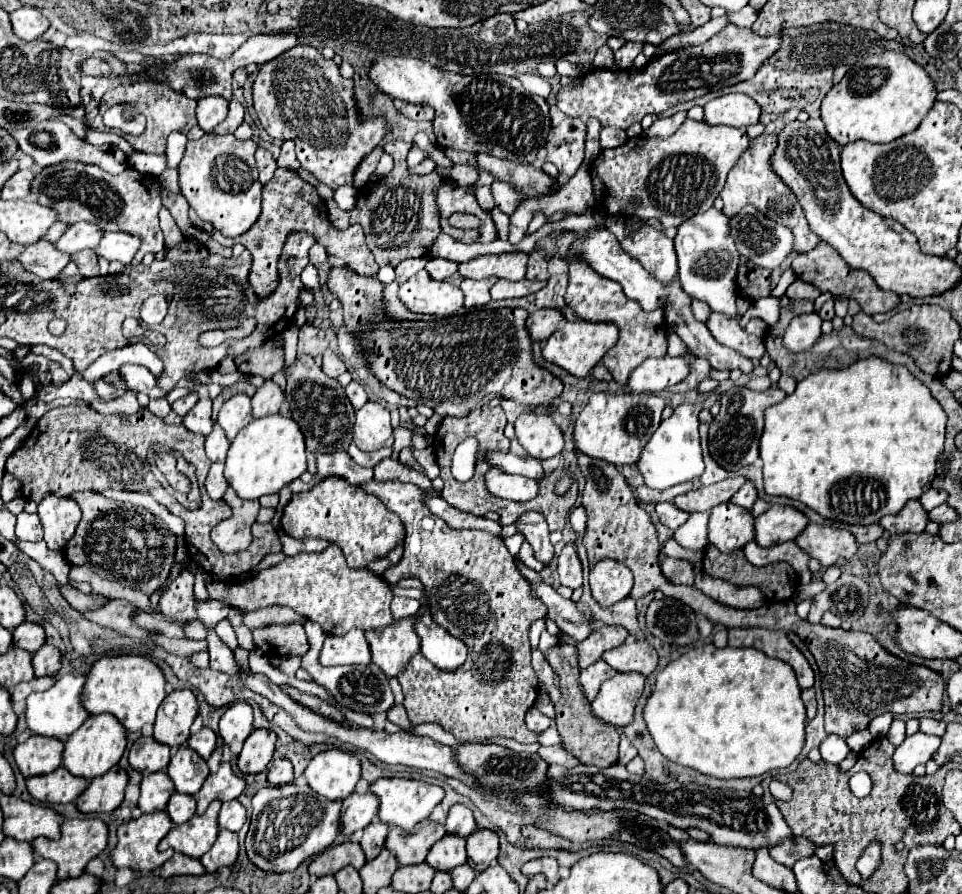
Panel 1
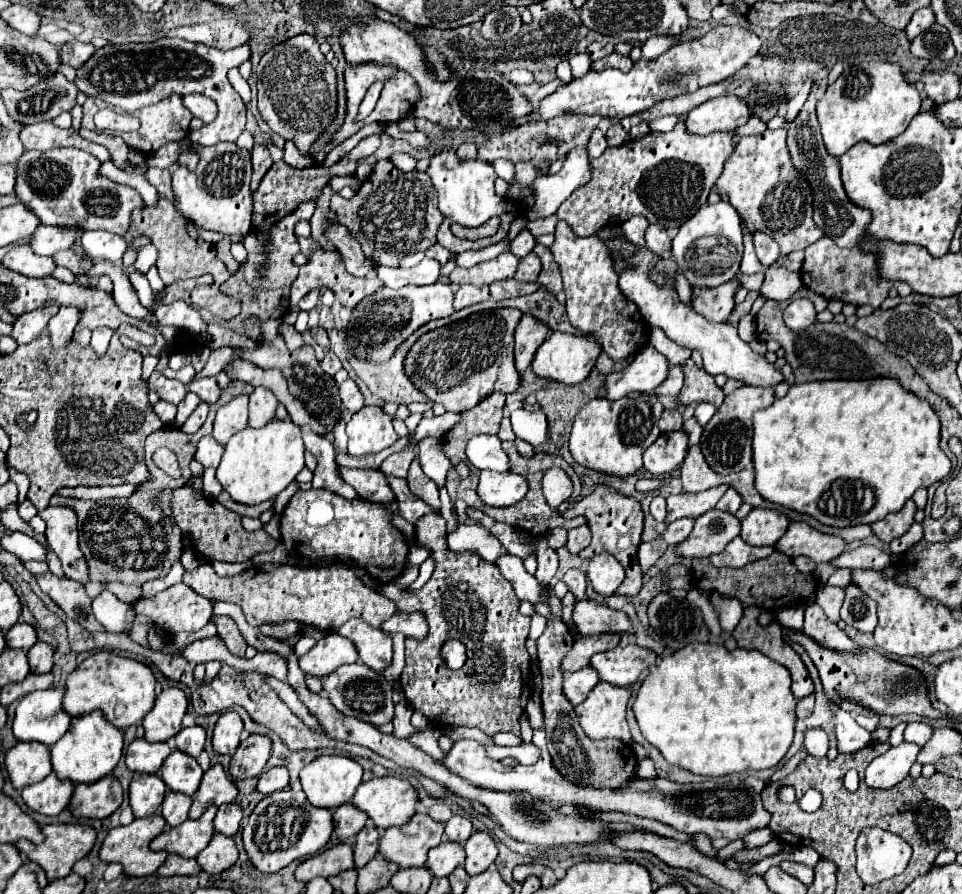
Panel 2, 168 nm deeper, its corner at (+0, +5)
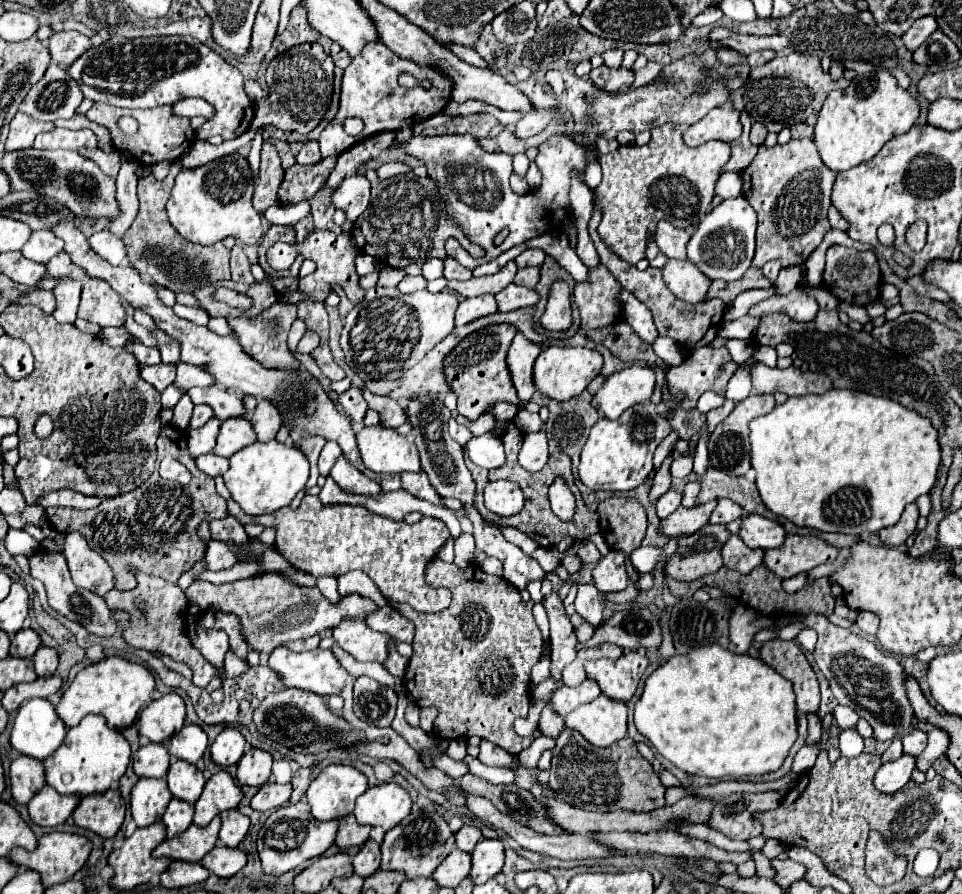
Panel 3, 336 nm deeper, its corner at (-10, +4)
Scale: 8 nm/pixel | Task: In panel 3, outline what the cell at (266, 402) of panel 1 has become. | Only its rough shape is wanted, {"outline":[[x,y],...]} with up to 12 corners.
{"outline":[[259,400],[251,416],[257,440],[273,440],[279,408]]}

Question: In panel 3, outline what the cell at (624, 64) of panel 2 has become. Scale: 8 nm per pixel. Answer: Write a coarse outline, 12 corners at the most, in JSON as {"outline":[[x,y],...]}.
{"outline":[[599,66],[591,70],[591,82],[609,92],[633,86],[631,68]]}

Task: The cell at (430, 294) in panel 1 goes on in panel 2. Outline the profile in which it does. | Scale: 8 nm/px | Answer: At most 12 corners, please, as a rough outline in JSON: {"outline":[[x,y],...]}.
{"outline":[[447,283],[361,299],[345,325],[359,359],[389,361],[419,327],[453,313]]}

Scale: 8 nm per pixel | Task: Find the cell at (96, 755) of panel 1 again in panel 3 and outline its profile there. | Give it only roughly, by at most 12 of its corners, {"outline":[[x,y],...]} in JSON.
{"outline":[[85,716],[45,764],[59,794],[99,794],[131,748],[103,716]]}

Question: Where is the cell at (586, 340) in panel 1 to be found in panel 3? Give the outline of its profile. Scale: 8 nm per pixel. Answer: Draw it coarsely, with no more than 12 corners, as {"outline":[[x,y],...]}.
{"outline":[[549,346],[535,360],[541,394],[563,402],[601,372],[597,350]]}

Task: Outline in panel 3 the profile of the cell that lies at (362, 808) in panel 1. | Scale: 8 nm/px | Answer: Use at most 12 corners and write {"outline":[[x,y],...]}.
{"outline":[[353,814],[339,820],[335,844],[339,848],[361,846],[371,826],[363,826]]}

